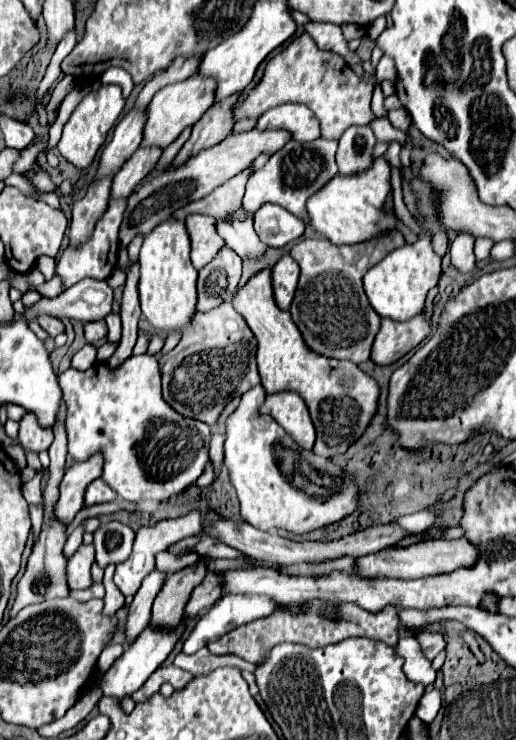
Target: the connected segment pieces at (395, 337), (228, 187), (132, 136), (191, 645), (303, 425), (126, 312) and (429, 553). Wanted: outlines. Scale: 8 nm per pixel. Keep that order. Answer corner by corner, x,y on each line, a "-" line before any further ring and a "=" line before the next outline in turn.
424,311
420,315
414,315
406,323
382,319
370,359
378,365
390,365
398,361
408,351
416,349
420,341
428,337
430,329
432,329
432,319
428,319
=
248,167
246,171
242,171
240,175
230,179
228,183
218,187
208,197
198,199
198,203
188,203
180,211
174,211
172,217
184,221
186,215
190,215
190,213
202,213
202,215
210,215
210,217
216,217
216,215
218,217
226,217
226,215
238,213
240,211
240,203
242,203
242,195
244,195
244,185
248,181
250,169
252,167
=
132,109
114,129
112,141
104,147
100,165
94,179
102,177
114,177
116,171
120,171
120,165
128,161
136,153
142,141
142,129
144,129
144,111
=
224,595
206,615
202,615
196,623
196,627
192,629
192,633
188,635
188,639
184,641
183,652
185,654
194,654
196,651
200,651
202,647
206,647
206,643
212,643
214,639
220,639
222,635
226,635
228,631
244,625
244,623
250,623
254,619
260,619
260,617
266,617
270,615
272,611
280,609
280,607
288,607
288,609
296,609
296,607
306,607
306,603
290,603
290,605
280,605
276,601
272,601
270,597
264,597
264,595
=
284,391
284,393
274,393
268,395
264,405
264,413
270,413
278,425
294,439
302,449
312,449
316,431
308,413
308,407
304,399
298,393
=
134,261
128,267
128,281
124,285
124,295
122,295
122,339
116,349
116,353
108,359
110,367
118,367
122,361
126,361
132,355
132,347
138,337
138,319
142,315
140,311
140,299
138,299
138,277
140,277
140,267
138,261
=
434,539
434,541
420,541
408,547
388,547
384,551
364,555
356,559
356,573
360,577
396,577
396,579
420,579
432,577
442,573
452,573
460,567
470,567
478,557
478,551
466,539

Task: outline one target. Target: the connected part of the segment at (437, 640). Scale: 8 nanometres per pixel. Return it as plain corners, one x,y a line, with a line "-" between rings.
420,633
416,639
428,659
434,659
438,655
438,651
442,651
446,645
444,639
440,637
440,633

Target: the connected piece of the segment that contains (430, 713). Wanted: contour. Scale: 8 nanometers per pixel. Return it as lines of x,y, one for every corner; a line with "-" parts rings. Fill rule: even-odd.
428,691
428,693
424,693
424,697
422,697
420,703
418,703
416,715
418,715
424,723
430,723
430,721
436,717
438,709
440,709
440,701
442,701
442,697
440,697
438,691

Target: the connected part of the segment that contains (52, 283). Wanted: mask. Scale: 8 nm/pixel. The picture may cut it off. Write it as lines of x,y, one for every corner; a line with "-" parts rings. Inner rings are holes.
54,275
50,281
46,281
46,283
42,283
40,287
36,287
36,291
40,291
40,295
48,295
48,297
58,295
58,293
62,291
62,287
60,287
60,277

